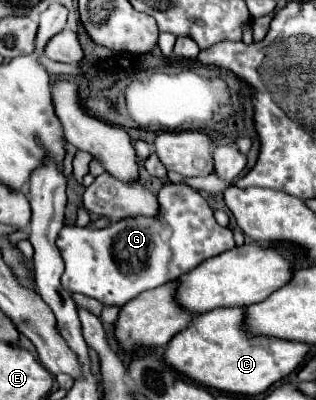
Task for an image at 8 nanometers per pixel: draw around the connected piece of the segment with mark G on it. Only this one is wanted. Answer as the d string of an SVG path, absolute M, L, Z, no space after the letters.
M166 182L158 192L158 214L154 218L148 216L122 218L106 228L64 226L56 240L56 246L64 258L62 286L68 292L80 292L90 298L102 300L106 306L124 306L144 290L162 286L166 284L166 280L176 280L178 276L194 270L200 262L234 248L232 230L220 228L218 222L216 224L210 222L216 220L212 208L208 206L206 198L200 192L190 188L186 182Z

